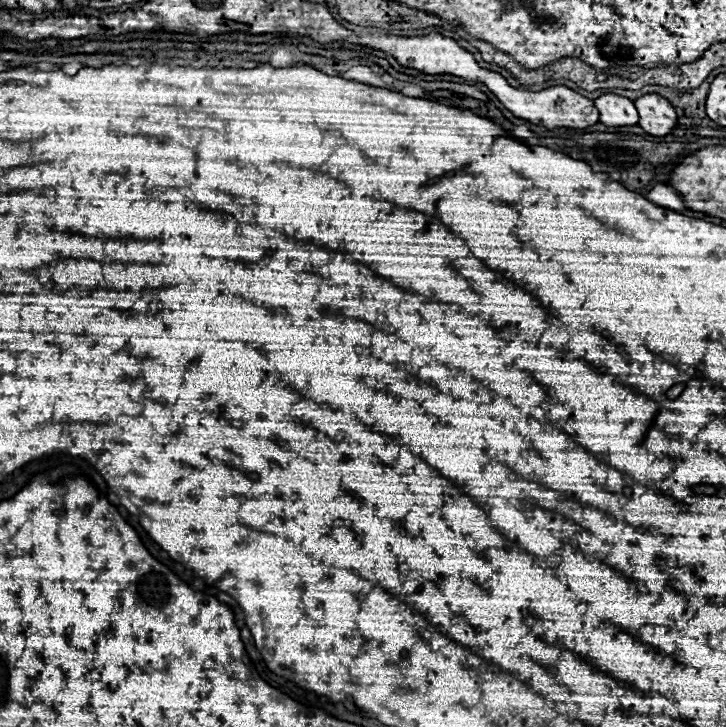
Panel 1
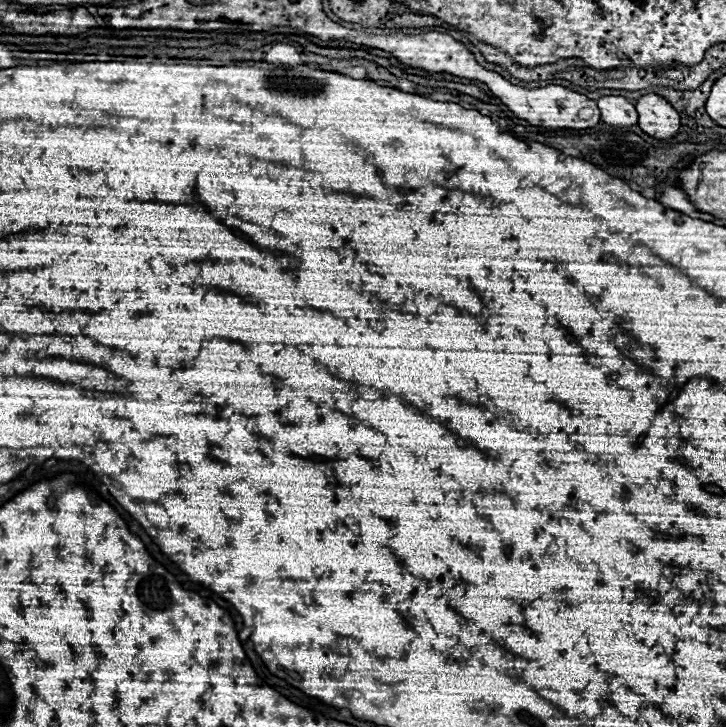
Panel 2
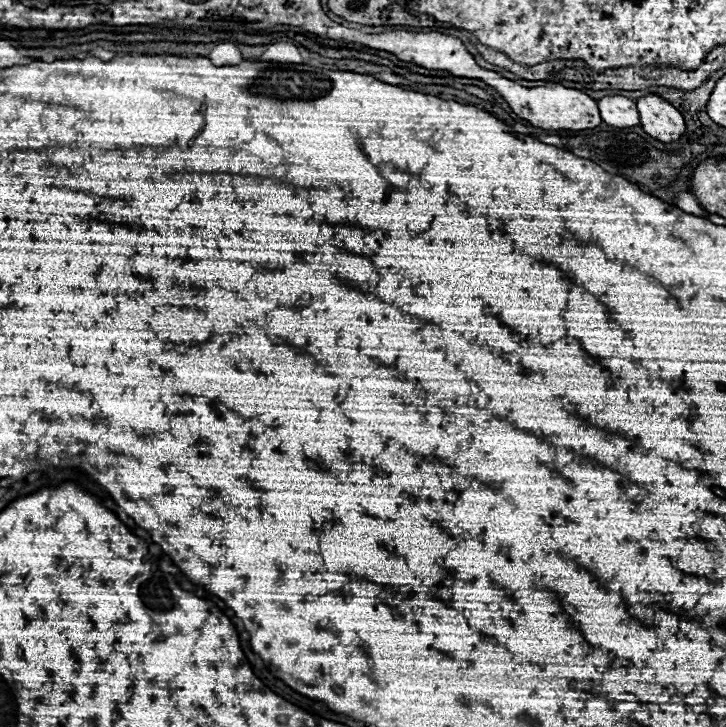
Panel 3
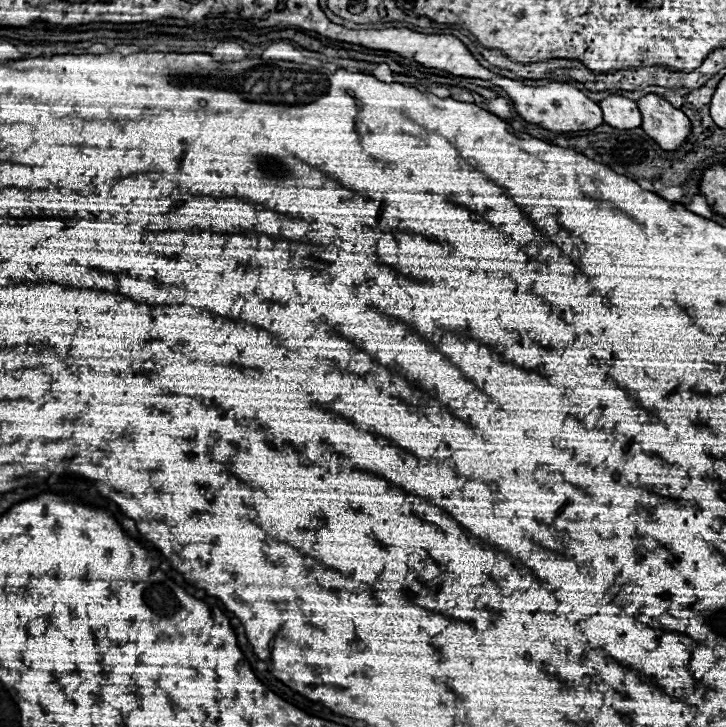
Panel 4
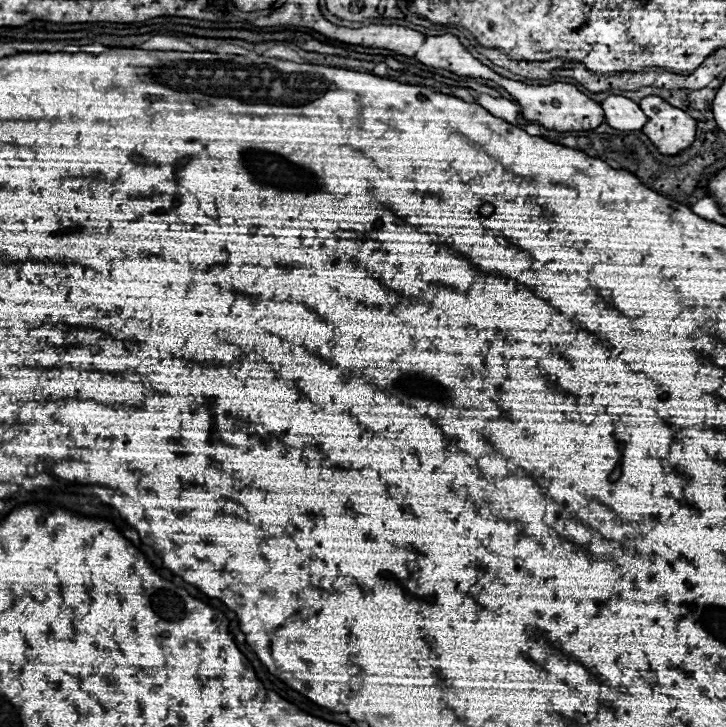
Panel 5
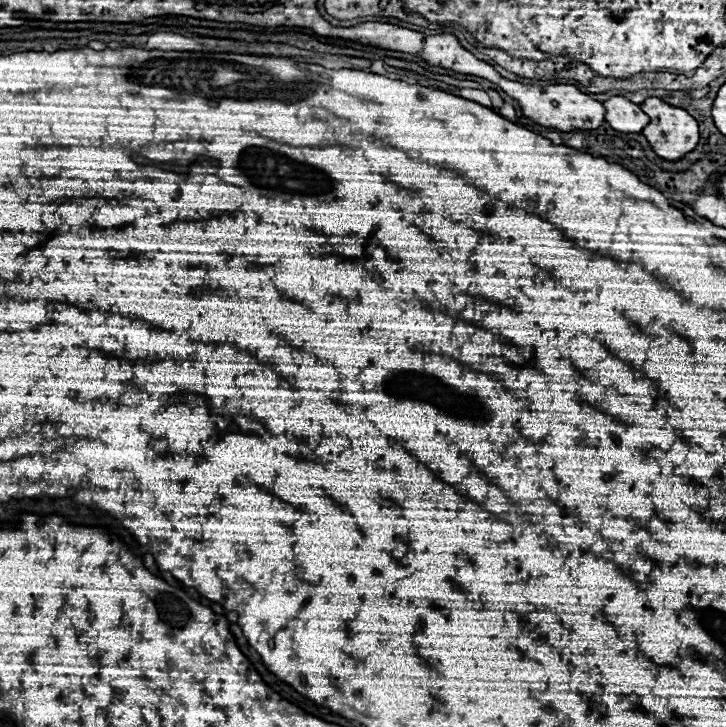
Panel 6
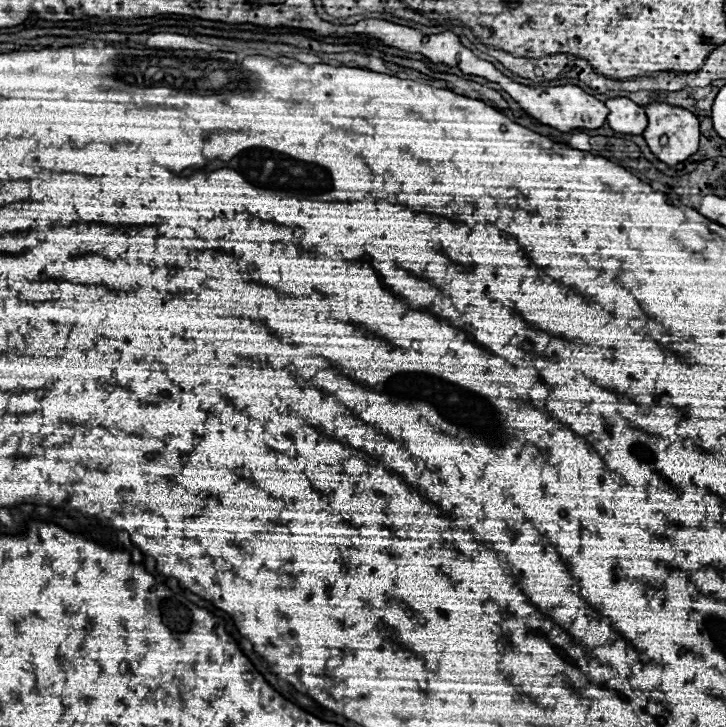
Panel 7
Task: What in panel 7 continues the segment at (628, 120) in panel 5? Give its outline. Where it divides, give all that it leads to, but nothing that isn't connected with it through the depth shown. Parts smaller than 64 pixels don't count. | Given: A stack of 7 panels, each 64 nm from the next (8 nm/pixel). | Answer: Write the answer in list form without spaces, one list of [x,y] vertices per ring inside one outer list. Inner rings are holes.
[[[610,98],[606,100],[606,106],[610,110],[608,124],[614,132],[620,134],[634,134],[640,136],[646,128],[646,112],[642,106],[634,104],[628,98]]]

